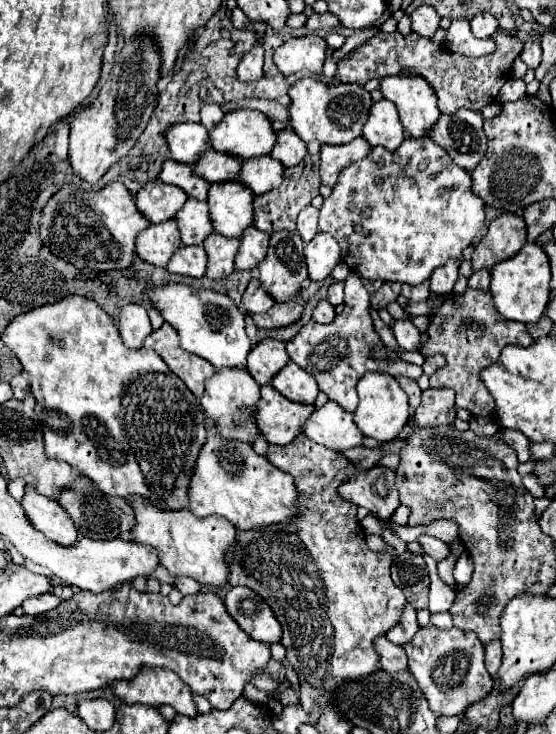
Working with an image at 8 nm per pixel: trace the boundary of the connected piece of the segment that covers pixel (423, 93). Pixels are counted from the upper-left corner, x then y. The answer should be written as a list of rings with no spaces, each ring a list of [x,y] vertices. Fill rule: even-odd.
[[[397,74],[381,78],[381,94],[391,100],[397,110],[405,132],[413,138],[423,138],[439,118],[435,92],[421,76]]]

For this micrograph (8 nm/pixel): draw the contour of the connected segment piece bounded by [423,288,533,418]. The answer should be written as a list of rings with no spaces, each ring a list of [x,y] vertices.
[[[467,288],[463,294],[451,292],[443,296],[443,302],[439,306],[433,306],[429,318],[431,318],[427,326],[429,340],[423,348],[423,356],[433,356],[441,352],[447,360],[445,368],[441,368],[429,378],[431,386],[453,388],[457,408],[465,408],[473,416],[495,418],[491,394],[487,392],[487,388],[483,388],[479,372],[481,368],[487,368],[487,364],[493,364],[499,358],[499,352],[503,350],[505,344],[517,346],[533,344],[533,338],[525,330],[525,324],[499,316],[499,312],[495,312],[495,306],[491,304],[491,294],[473,288]]]

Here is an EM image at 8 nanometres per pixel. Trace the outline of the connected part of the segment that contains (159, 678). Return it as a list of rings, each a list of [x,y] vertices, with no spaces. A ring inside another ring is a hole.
[[[143,666],[143,670],[131,680],[115,680],[109,684],[111,692],[125,704],[147,704],[161,706],[169,704],[177,714],[195,716],[197,708],[193,704],[193,694],[175,672],[169,668]]]

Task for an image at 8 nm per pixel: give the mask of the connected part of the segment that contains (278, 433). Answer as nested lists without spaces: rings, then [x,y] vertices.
[[[271,384],[261,386],[261,398],[251,408],[261,436],[265,436],[269,444],[279,444],[279,446],[289,444],[299,434],[303,420],[307,420],[307,416],[313,410],[315,406],[295,404],[287,400],[285,396],[275,392]]]

